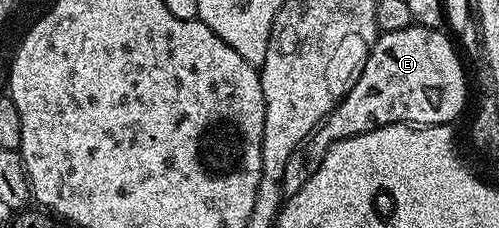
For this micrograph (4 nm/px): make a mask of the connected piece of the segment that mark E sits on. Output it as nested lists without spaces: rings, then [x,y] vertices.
[[[411,26],[404,30],[381,33],[377,42],[370,47],[368,62],[364,62],[364,70],[360,74],[356,86],[352,86],[349,94],[330,111],[330,115],[317,129],[316,136],[322,140],[314,138],[309,141],[310,153],[307,156],[304,154],[305,151],[299,150],[292,154],[292,158],[288,158],[282,179],[283,193],[287,197],[296,194],[296,190],[300,190],[300,186],[304,186],[304,182],[308,182],[308,178],[312,178],[312,174],[316,174],[316,170],[331,144],[383,128],[389,124],[433,126],[454,122],[466,104],[466,72],[462,69],[461,58],[458,57],[459,49],[456,44],[456,49],[454,49],[453,43],[455,44],[455,41],[445,31],[437,28]]]

